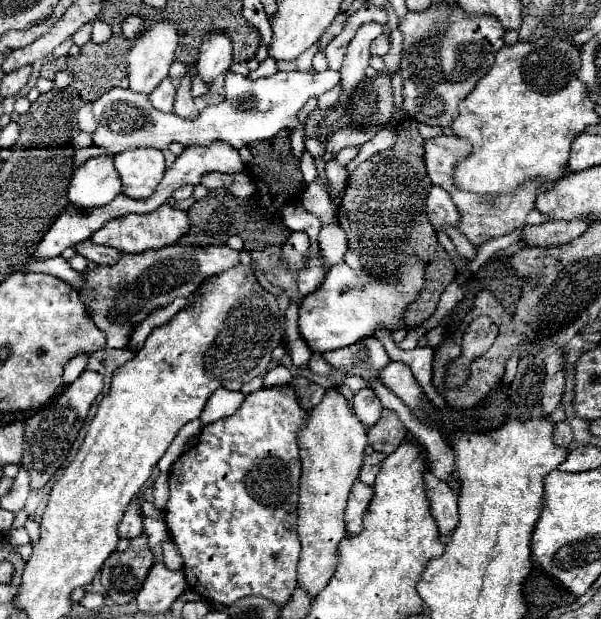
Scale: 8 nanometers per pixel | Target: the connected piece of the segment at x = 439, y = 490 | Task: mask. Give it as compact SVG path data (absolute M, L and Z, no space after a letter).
M431 470L423 472L425 476L425 492L427 500L431 506L431 514L437 522L437 528L441 536L449 536L457 524L459 524L459 514L457 514L457 496L451 490L451 486L443 480L439 480Z

